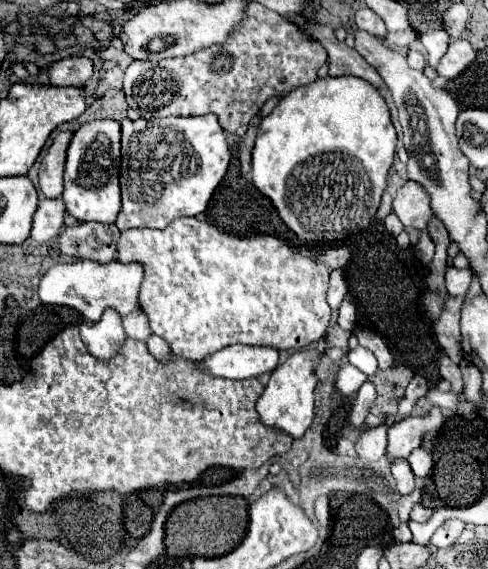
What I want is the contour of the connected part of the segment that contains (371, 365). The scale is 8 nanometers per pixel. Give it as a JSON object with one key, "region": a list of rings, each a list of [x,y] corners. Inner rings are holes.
{"region":[[[357,346],[355,350],[349,350],[347,358],[349,358],[349,362],[355,368],[359,368],[361,372],[365,372],[367,376],[373,376],[377,372],[377,360],[375,360],[373,352],[367,350],[367,348],[363,348],[363,346]]]}

